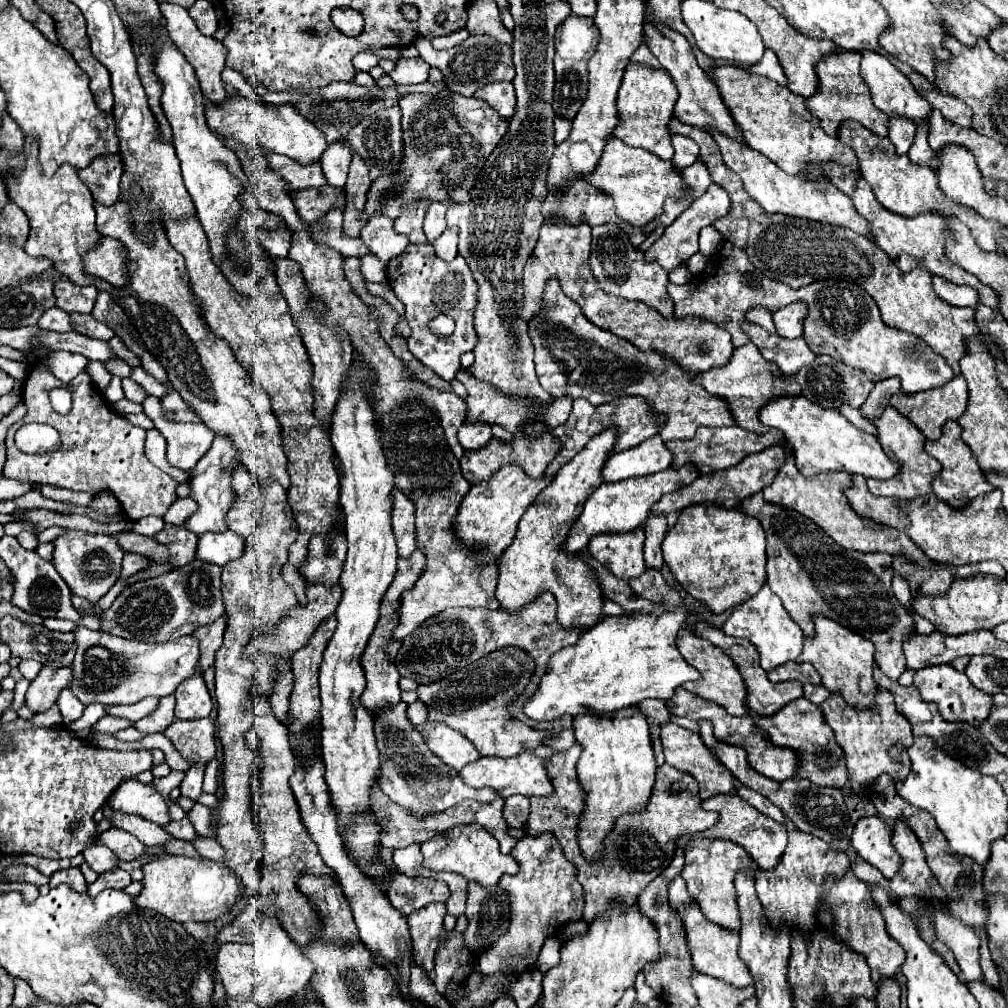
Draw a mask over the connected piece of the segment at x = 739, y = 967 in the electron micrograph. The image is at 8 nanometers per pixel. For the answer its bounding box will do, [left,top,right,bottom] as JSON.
[668,875,752,987]

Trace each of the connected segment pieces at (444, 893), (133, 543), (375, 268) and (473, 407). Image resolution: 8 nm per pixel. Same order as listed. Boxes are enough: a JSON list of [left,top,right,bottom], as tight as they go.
[[388,873,448,915],[116,533,168,561],[360,255,386,283],[456,371,524,433]]

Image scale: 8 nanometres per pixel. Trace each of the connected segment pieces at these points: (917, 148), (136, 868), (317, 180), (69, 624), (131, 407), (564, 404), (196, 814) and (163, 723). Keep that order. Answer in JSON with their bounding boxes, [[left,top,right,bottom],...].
[[908,127,938,171],[118,857,156,881],[264,153,326,191],[44,619,76,631],[114,399,142,415],[544,399,572,429],[186,803,214,837],[136,695,176,735]]

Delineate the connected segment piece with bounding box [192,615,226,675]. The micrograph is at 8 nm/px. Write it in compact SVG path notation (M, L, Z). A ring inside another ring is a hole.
M222 615L220 619L216 619L216 623L212 623L208 627L198 627L192 633L194 639L198 639L198 643L200 643L200 661L196 665L196 673L194 675L202 675L214 663L214 653L222 645L224 623L226 623L226 619Z

